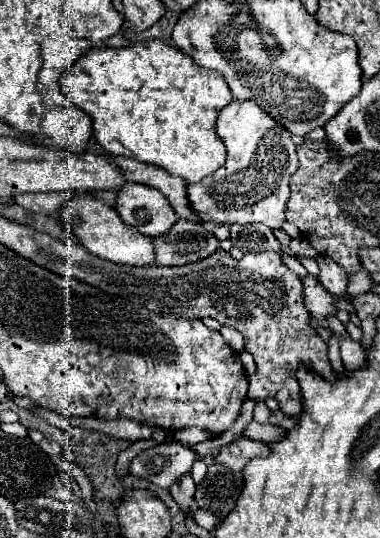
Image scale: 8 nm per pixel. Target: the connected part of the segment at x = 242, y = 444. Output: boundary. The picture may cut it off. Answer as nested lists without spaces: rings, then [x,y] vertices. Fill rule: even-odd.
[[[240,436],[236,438],[234,442],[226,444],[220,448],[220,454],[214,458],[214,466],[208,468],[208,476],[206,480],[196,488],[196,504],[200,508],[206,508],[206,510],[212,510],[214,514],[216,512],[222,512],[222,514],[228,514],[236,500],[238,500],[238,494],[242,492],[242,486],[244,486],[244,478],[242,478],[242,470],[244,466],[252,460],[252,458],[258,458],[258,456],[268,456],[270,454],[270,444],[266,442],[258,442],[258,440],[250,440],[246,436]]]

